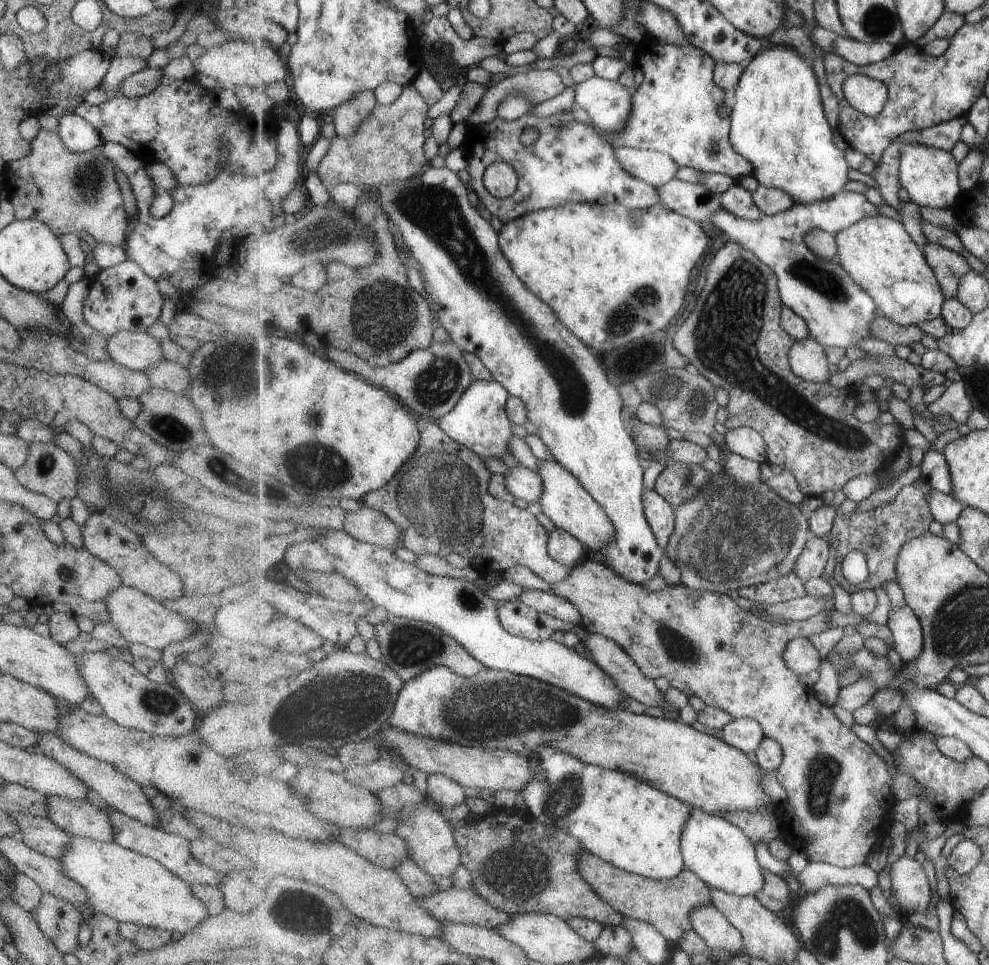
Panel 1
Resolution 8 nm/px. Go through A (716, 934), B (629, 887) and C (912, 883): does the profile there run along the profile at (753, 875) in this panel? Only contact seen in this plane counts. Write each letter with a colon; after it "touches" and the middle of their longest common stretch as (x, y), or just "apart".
A: apart
B: touches (698, 876)
C: apart

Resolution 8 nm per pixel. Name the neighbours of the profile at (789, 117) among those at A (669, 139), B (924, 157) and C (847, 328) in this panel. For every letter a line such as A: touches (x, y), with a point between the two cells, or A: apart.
A: touches (736, 150)
B: apart
C: touches (819, 199)

